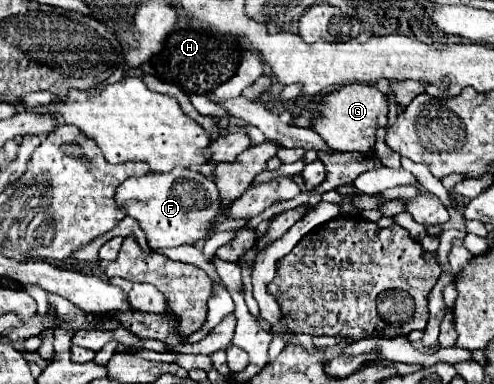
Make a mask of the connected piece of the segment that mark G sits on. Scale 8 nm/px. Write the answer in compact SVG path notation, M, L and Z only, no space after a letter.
M350 84L330 94L322 102L322 118L312 120L312 130L318 132L332 150L368 154L374 150L376 130L388 126L388 98L386 94L368 84Z

